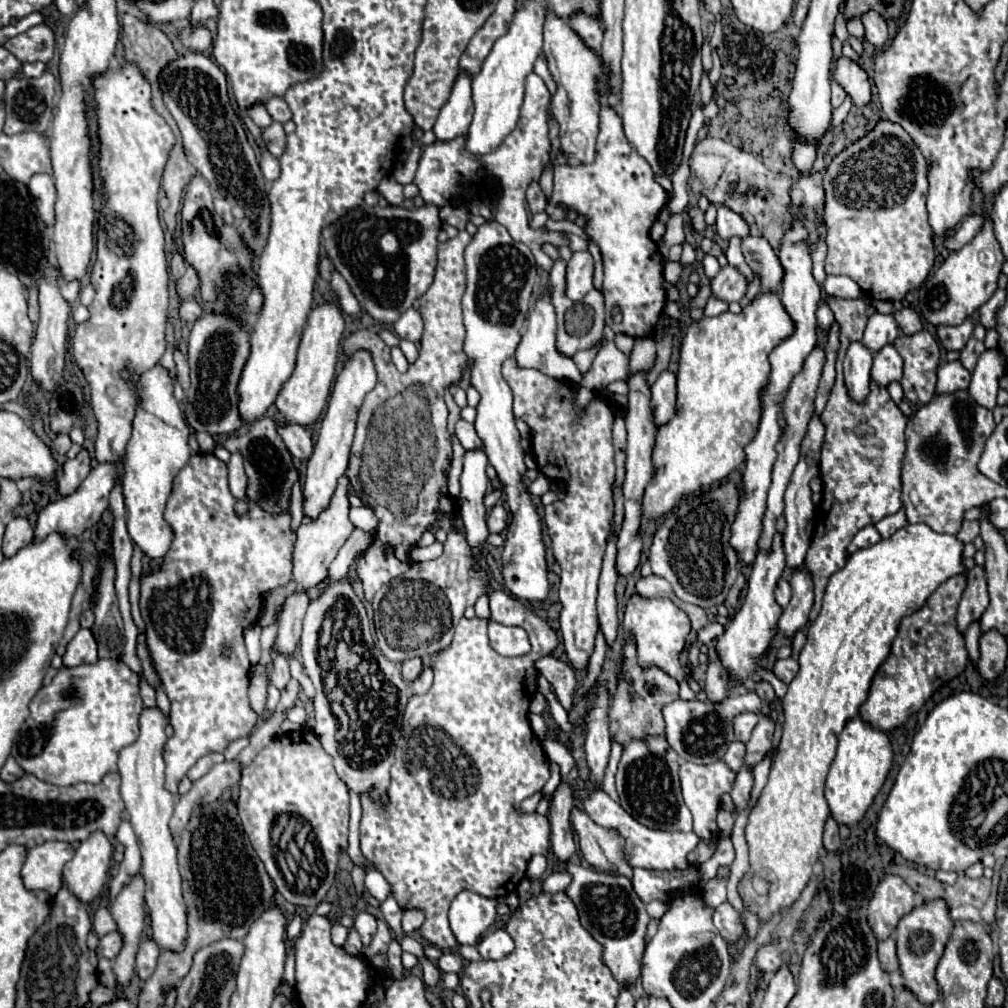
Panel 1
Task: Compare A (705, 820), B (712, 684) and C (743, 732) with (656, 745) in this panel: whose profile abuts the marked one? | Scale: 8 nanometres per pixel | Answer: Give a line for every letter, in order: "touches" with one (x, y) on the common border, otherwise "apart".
A: touches (683, 798)
B: apart
C: apart

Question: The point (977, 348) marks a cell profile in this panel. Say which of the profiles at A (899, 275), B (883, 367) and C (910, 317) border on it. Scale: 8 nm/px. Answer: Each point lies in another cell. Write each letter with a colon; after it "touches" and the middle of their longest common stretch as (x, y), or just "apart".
A: apart
B: apart
C: apart

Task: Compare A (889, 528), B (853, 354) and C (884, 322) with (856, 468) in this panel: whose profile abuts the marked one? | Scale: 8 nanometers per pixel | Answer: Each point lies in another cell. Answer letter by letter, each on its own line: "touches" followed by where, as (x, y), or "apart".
A: touches (889, 515)
B: touches (844, 379)
C: touches (864, 328)

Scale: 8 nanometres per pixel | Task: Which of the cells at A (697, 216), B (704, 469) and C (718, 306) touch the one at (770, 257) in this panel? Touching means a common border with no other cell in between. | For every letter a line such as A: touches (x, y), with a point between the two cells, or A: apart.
A: apart
B: touches (770, 291)
C: apart

